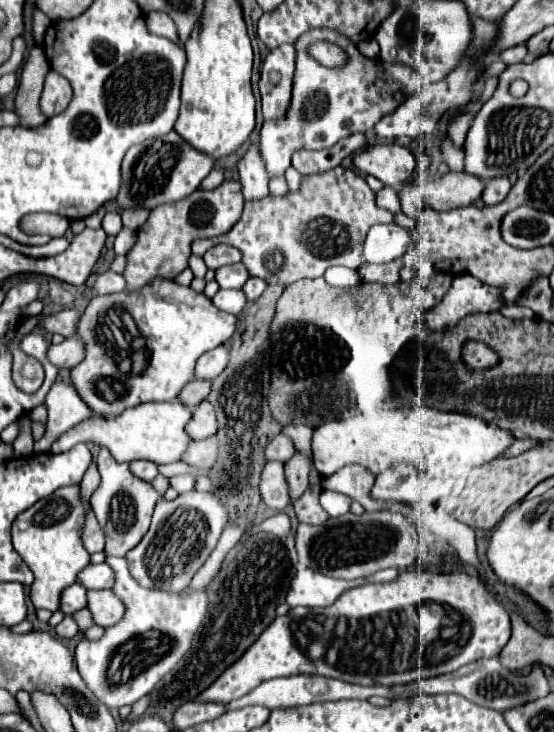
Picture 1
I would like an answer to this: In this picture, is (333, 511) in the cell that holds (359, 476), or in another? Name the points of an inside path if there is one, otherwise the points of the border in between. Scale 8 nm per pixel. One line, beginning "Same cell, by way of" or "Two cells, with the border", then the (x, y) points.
Two cells, with the border (323, 490), (332, 490), (338, 493), (343, 493), (344, 495), (348, 495), (348, 497), (351, 497), (353, 499), (353, 502)

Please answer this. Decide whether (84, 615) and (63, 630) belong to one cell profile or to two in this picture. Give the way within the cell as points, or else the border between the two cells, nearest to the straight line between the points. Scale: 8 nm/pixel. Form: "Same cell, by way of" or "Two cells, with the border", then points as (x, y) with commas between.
Two cells, with the border (73, 614), (75, 622), (78, 623), (80, 634)

